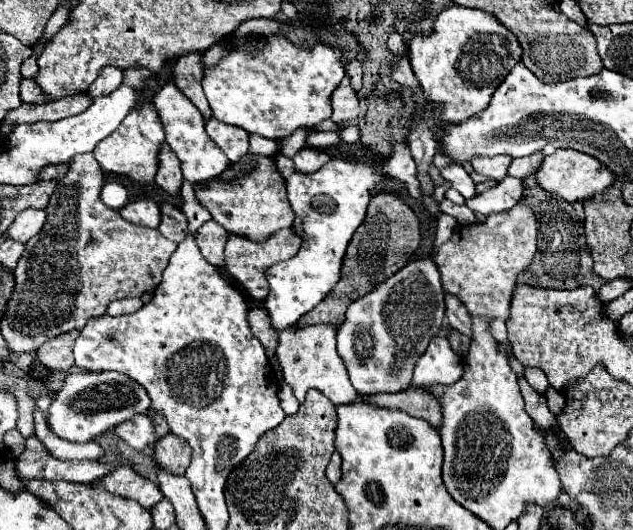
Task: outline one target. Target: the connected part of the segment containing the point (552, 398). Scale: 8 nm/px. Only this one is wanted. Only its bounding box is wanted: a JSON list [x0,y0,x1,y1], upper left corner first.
[545,386,565,414]

